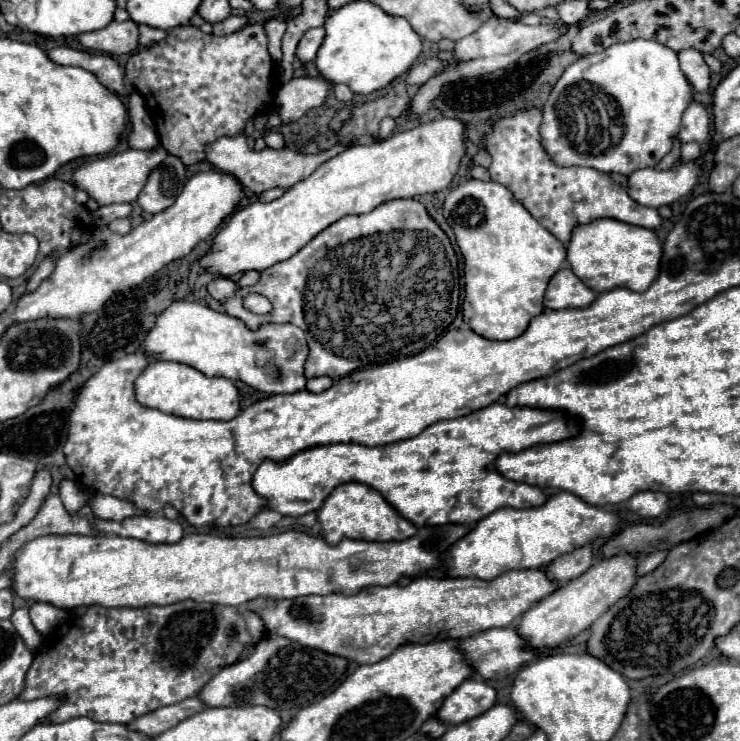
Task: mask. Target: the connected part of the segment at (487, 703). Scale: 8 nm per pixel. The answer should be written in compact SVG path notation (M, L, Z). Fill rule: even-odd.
M475 678L463 680L437 708L439 720L445 724L461 724L463 720L471 720L471 716L481 716L495 704L495 690Z

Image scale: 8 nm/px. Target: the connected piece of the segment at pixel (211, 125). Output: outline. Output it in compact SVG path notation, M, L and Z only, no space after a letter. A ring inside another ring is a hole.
M187 24L169 30L167 38L133 52L127 60L125 74L137 92L145 98L147 110L155 122L159 140L163 138L163 148L179 156L183 164L197 164L205 158L203 148L215 142L221 136L239 136L245 130L245 124L261 114L275 108L275 68L271 54L267 50L267 36L263 26L247 24L245 28L229 34L229 36L213 36L205 34L199 28Z

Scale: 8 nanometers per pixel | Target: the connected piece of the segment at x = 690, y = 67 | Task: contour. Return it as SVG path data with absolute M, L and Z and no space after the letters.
M683 50L679 52L681 70L695 88L695 92L705 92L711 86L711 70L705 64L705 58L701 52L695 50Z

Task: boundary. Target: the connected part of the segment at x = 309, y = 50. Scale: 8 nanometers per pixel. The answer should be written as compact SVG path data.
M321 26L321 28L311 28L311 30L307 30L307 32L303 34L299 46L297 46L297 58L303 60L303 62L311 62L311 60L315 58L317 50L319 50L323 38L325 38L325 28L323 28L323 26Z

